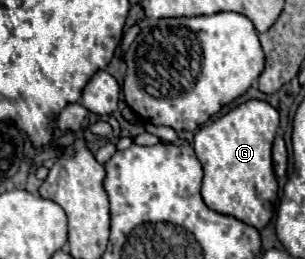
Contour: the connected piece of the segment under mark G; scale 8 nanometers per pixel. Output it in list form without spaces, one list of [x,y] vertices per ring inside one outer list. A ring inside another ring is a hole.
[[[248,100],[194,134],[194,152],[204,168],[202,198],[222,214],[230,214],[262,230],[278,198],[278,182],[272,170],[272,142],[278,128],[278,110],[264,100]]]

